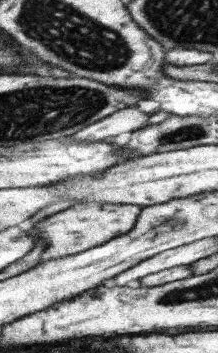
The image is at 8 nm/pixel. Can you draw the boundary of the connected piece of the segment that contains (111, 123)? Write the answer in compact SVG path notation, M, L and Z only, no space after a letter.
M137 106L127 107L100 119L93 125L84 127L72 135L77 141L103 141L107 137L117 137L121 133L132 133L143 129L149 123L151 108L141 109Z

